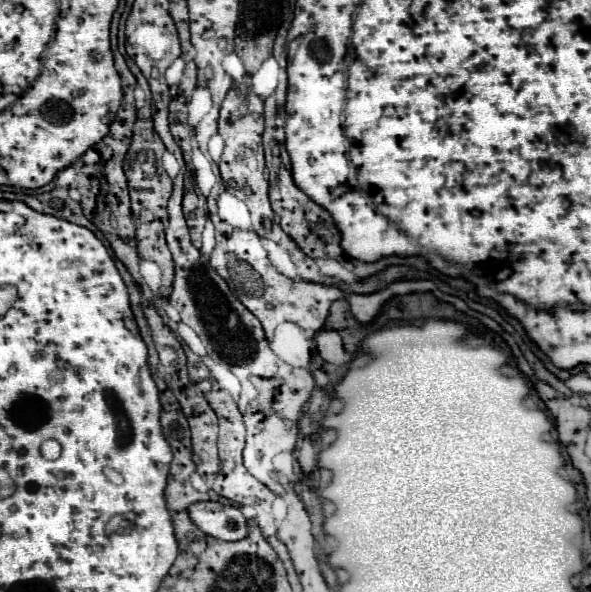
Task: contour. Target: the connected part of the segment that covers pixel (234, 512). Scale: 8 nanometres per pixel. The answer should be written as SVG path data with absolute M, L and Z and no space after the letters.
M198 501L188 509L192 523L206 535L222 541L238 541L248 535L248 521L238 507L218 501Z

